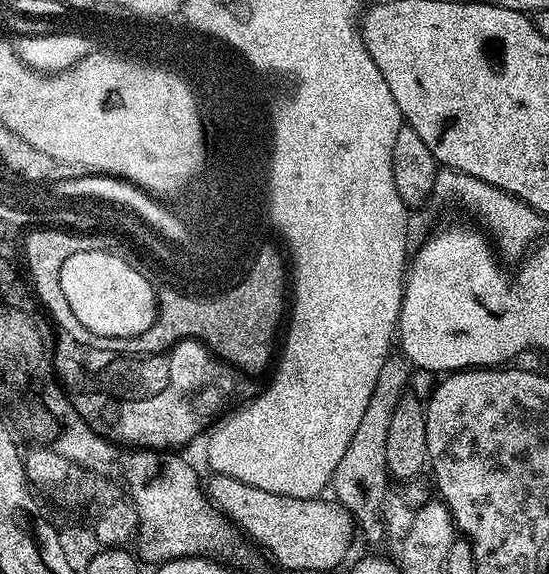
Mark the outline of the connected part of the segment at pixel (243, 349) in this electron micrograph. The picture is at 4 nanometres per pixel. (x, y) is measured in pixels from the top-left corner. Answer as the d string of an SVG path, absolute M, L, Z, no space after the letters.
M274 246L262 252L261 259L257 262L257 267L250 273L250 279L246 280L237 291L230 293L230 296L223 297L222 302L216 302L212 306L204 306L198 302L179 299L179 296L169 295L163 302L158 304L158 316L144 330L144 334L136 334L128 338L108 338L107 336L97 336L92 334L84 326L80 326L80 318L72 314L68 302L64 298L64 290L60 290L60 278L58 271L60 266L64 266L62 256L54 256L46 264L32 264L32 266L42 266L42 272L34 272L28 277L28 283L33 295L46 304L50 304L45 313L50 320L58 316L52 322L55 329L62 331L61 335L65 339L76 342L80 346L88 346L92 350L112 350L121 352L128 356L155 356L158 352L167 352L174 344L179 344L182 340L199 340L208 351L219 356L221 360L231 364L243 374L255 374L262 372L266 367L269 369L270 355L275 355L274 335L278 332L278 323L283 323L282 307L288 304L288 264L282 261L282 256Z

